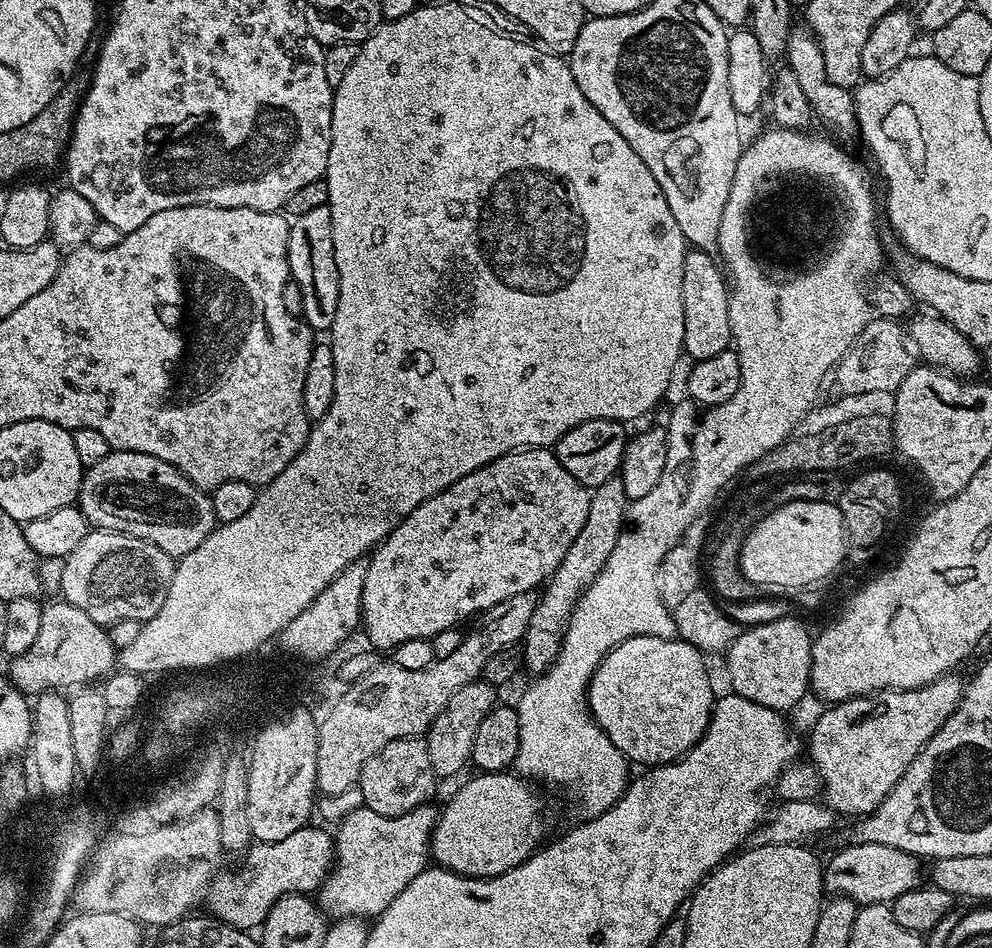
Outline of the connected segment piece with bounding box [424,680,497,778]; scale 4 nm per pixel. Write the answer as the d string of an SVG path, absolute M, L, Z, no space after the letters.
M483 680L467 683L452 695L446 706L435 716L434 722L425 732L424 739L430 754L430 766L436 771L437 777L452 776L455 772L462 771L464 764L466 768L471 761L474 736L482 718L495 707L495 692L495 687Z

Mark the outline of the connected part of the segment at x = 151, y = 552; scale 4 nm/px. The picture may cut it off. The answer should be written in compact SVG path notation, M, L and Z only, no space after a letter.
M90 530L63 561L60 587L63 599L105 626L126 622L128 618L141 622L154 618L162 610L174 567L173 557L166 555L157 544L103 530Z

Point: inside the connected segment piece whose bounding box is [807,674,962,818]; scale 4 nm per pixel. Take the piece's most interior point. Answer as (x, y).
(862, 746)

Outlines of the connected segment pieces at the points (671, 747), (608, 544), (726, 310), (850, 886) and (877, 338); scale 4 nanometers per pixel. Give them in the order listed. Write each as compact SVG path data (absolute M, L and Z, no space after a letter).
M657 636L626 638L602 658L588 683L588 710L606 738L633 765L655 766L669 764L684 756L702 738L712 716L712 684L708 681L708 668L704 665L705 653L679 638L667 640Z
M619 474L602 482L602 486L591 489L588 501L590 510L586 510L586 522L582 522L578 538L570 542L570 550L566 550L562 562L548 577L534 606L534 614L530 614L530 624L522 641L522 664L525 669L528 667L532 674L543 673L558 654L572 605L592 585L594 578L606 564L606 558L610 558L614 542L624 531L630 501L626 498L626 490L622 490L622 478Z
M685 251L682 270L683 355L687 359L689 356L689 361L714 358L714 354L722 354L733 347L729 295L730 284L717 259L700 251Z
M849 843L849 848L844 848L832 861L823 865L824 890L825 893L833 897L844 896L848 900L853 900L858 906L865 904L887 904L891 905L898 894L906 894L906 890L914 890L921 887L920 866L921 861L910 853L895 849L891 846L882 846L878 844L858 844Z
M872 318L862 334L852 343L848 353L834 369L839 391L846 395L879 392L895 393L896 387L910 374L914 366L914 352L906 339L906 332L895 319Z

